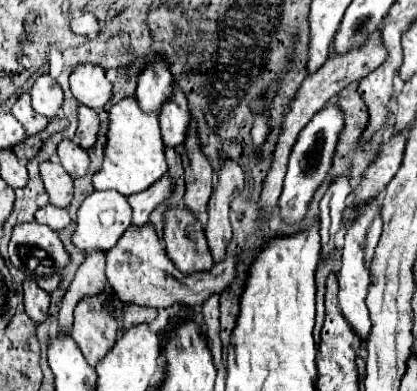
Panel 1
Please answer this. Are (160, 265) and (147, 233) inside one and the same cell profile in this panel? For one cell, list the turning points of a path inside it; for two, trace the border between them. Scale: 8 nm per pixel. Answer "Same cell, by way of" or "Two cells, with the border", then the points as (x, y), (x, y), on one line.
Same cell, by way of (151, 249)

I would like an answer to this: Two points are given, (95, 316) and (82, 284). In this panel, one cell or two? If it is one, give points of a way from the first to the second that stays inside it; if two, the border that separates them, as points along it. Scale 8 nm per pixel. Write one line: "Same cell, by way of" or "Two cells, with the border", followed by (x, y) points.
Two cells, with the border (70, 335), (71, 327), (73, 326), (74, 321), (74, 310), (76, 309), (76, 306), (83, 299), (101, 294), (105, 289), (108, 289)

